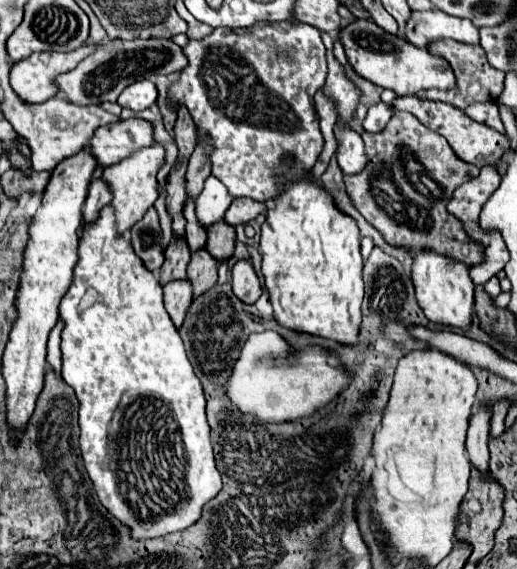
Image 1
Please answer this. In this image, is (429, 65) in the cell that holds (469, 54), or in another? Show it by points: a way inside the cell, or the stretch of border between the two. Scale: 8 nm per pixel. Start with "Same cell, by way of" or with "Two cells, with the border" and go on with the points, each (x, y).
Two cells, with the border (454, 87), (456, 76), (451, 65), (447, 64), (447, 60), (443, 60), (441, 56), (435, 56), (435, 53), (432, 53), (431, 49), (427, 47)

